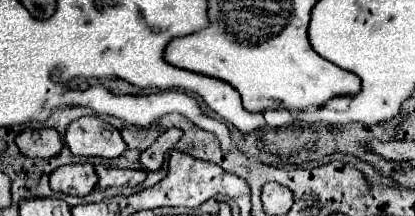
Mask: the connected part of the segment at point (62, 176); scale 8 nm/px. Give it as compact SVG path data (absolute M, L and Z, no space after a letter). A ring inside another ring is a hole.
M91 164L61 166L51 174L51 188L73 196L87 196L97 184L97 174Z

